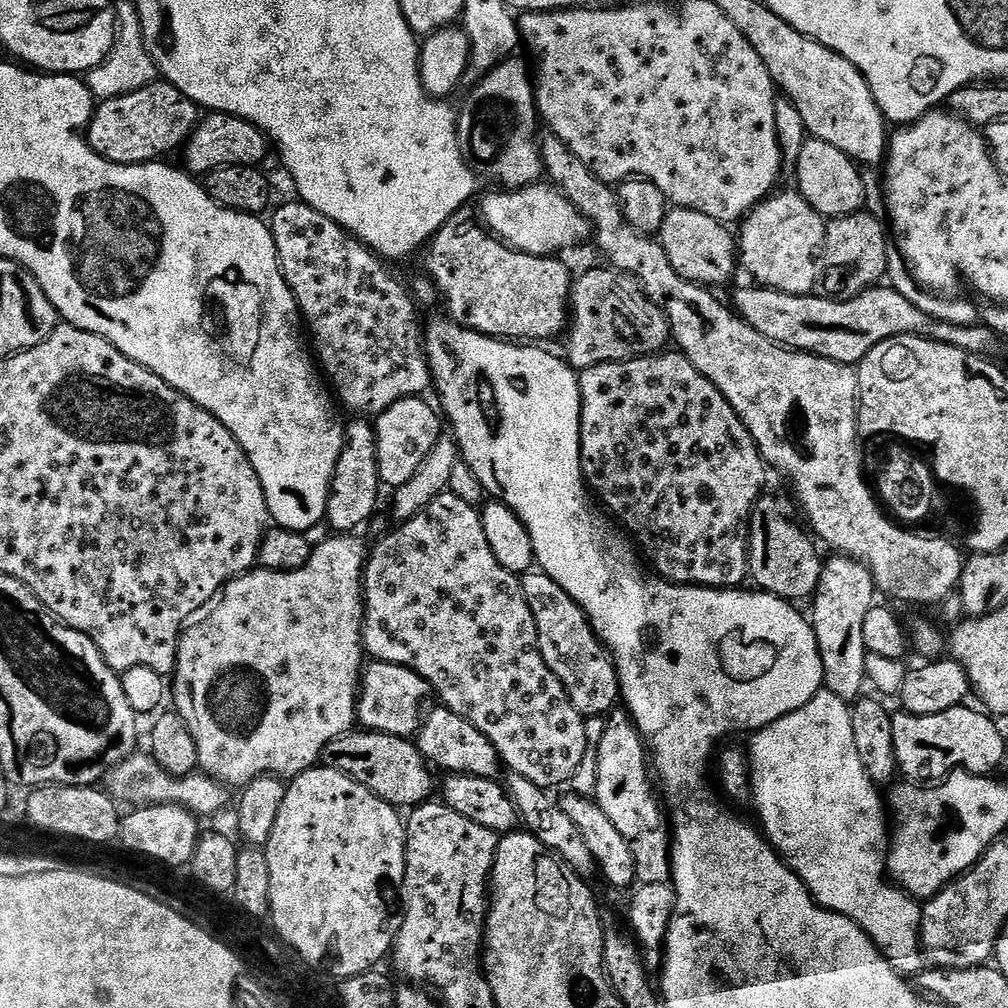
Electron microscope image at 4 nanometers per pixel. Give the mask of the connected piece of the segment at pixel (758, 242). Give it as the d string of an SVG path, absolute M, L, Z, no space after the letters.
M791 191L769 195L743 217L739 225L740 236L738 232L738 260L743 271L745 268L756 279L753 281L757 285L773 288L776 292L789 292L792 296L806 296L818 284L818 261L824 246L826 220L800 197L799 191Z

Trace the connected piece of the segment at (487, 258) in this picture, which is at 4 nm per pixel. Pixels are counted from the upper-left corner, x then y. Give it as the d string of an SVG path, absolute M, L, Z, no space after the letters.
M449 222L442 225L437 230L435 236L432 237L423 249L424 268L428 271L430 279L436 283L436 288L440 291L440 296L444 299L444 304L448 307L447 315L451 317L457 324L461 324L464 328L473 328L475 332L480 332L484 336L495 336L503 338L509 342L544 342L540 340L552 340L560 331L565 331L566 325L570 320L570 291L574 283L573 273L568 273L568 268L562 261L556 260L555 255L551 256L534 256L530 252L507 248L500 240L495 240L488 232L483 232L480 228L475 228L472 224L460 224L455 228L455 223Z

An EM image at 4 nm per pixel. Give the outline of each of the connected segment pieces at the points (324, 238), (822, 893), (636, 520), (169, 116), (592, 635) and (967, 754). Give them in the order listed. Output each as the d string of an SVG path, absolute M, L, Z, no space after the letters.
M295 203L282 205L270 219L276 257L280 260L280 273L296 300L299 315L304 315L308 323L307 339L315 363L330 381L335 399L356 412L352 414L357 417L375 418L394 402L419 397L427 388L429 391L430 373L424 346L417 337L416 340L412 337L416 308L412 305L411 294L388 273L389 265L371 248L310 205Z
M821 690L817 692L810 702L806 702L806 706L802 706L798 710L794 710L790 714L778 718L773 724L768 724L765 728L759 729L751 737L751 740L752 745L746 748L748 770L750 773L750 793L752 792L752 800L756 803L756 812L760 815L761 822L764 823L762 832L768 844L779 853L784 864L795 873L797 879L804 884L805 888L808 889L808 893L811 894L813 900L820 907L828 908L831 912L837 912L853 920L867 934L869 940L879 948L880 953L889 960L893 968L905 970L904 968L917 967L916 969L919 969L921 967L919 964L922 948L918 943L918 937L922 932L922 908L907 892L893 886L886 879L886 860L882 855L882 844L880 848L880 812L876 809L877 785L868 776L868 771L862 766L862 758L858 758L858 748L854 746L854 728L852 726L852 714L849 705L844 700L835 696L833 692Z
M665 350L650 356L637 356L635 360L595 364L593 368L583 369L578 379L580 381L580 469L584 472L585 485L594 493L595 499L619 521L623 531L634 541L639 555L649 565L652 563L656 567L653 568L655 575L667 580L669 584L687 584L697 588L739 589L743 585L740 583L748 576L746 536L742 529L756 501L761 499L760 487L764 484L766 465L764 459L760 457L756 443L752 441L751 434L730 406L730 402L726 402L722 393L679 350Z
M153 82L136 92L114 97L95 105L92 118L86 129L86 139L92 151L112 164L146 164L157 158L164 158L167 152L179 149L187 141L192 129L198 122L198 105L188 100L173 84Z
M529 570L519 577L520 592L530 606L536 627L536 642L546 666L562 682L572 705L581 716L603 717L613 711L618 700L616 668L596 633L588 625L584 611L554 582L539 570Z
M969 706L951 708L942 714L929 716L909 716L898 714L892 716L892 741L894 756L901 773L905 772L912 782L939 782L945 776L963 769L973 776L988 776L1004 758L1004 740L996 729L997 721L983 711L975 712Z

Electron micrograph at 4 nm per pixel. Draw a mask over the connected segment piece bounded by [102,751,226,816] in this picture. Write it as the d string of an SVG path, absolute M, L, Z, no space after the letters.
M147 751L136 752L133 756L127 756L125 755L123 759L109 767L102 781L108 796L121 805L177 804L187 809L189 813L197 812L200 816L212 816L223 806L224 792L226 792L225 785L213 780L211 776L203 774L172 776L169 772L162 770L154 757Z

